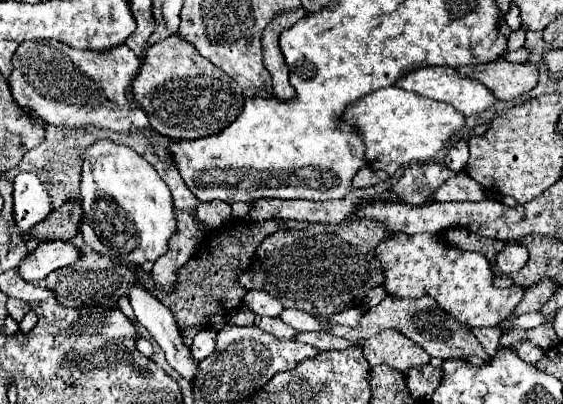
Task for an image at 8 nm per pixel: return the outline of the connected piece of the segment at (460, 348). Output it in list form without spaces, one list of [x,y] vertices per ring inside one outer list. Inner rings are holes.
[[[388,295],[380,305],[376,305],[374,309],[368,309],[360,323],[356,327],[342,327],[342,325],[329,326],[329,333],[350,341],[358,341],[358,339],[366,339],[376,335],[382,329],[396,329],[402,335],[406,335],[408,339],[412,339],[414,343],[418,343],[424,351],[428,351],[430,357],[440,357],[440,359],[450,359],[450,357],[462,357],[462,359],[482,359],[482,361],[490,361],[490,357],[484,353],[480,341],[474,337],[474,333],[458,323],[452,315],[448,315],[446,311],[442,311],[442,307],[432,301],[432,297],[420,297],[420,299],[400,299],[400,297],[392,297]]]

